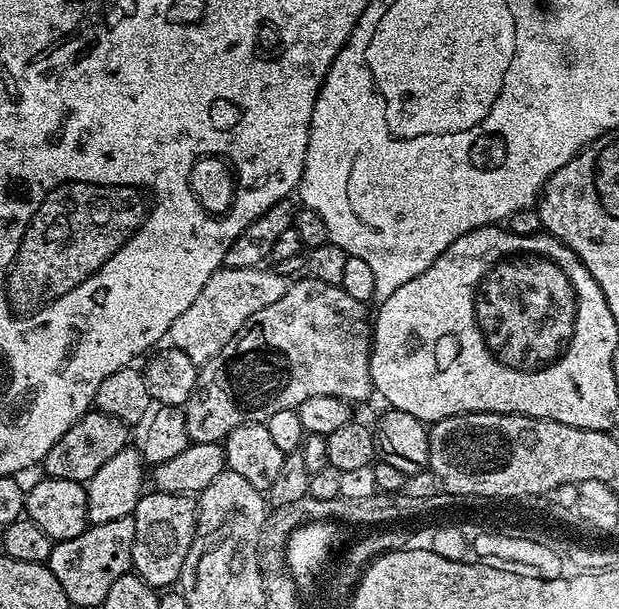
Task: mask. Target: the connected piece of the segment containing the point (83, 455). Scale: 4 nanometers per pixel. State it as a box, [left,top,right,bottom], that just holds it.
[43,408,130,484]

